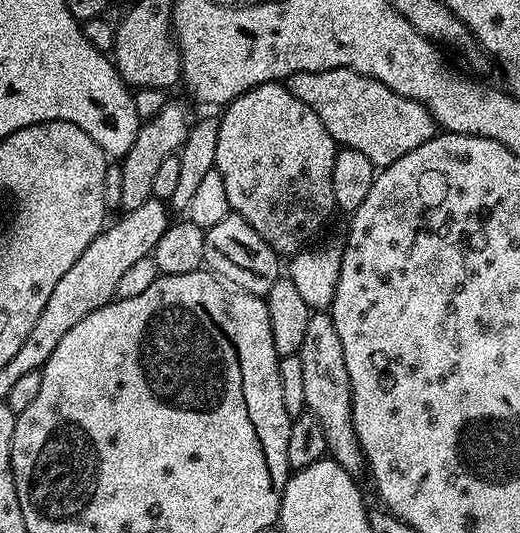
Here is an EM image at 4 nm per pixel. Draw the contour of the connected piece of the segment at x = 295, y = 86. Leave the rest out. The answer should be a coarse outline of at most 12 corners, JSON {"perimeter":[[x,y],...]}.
{"perimeter":[[347,67],[288,86],[376,169],[436,134],[424,105]]}

